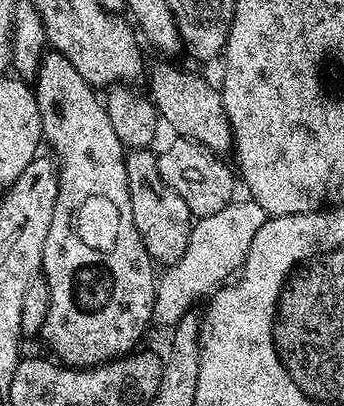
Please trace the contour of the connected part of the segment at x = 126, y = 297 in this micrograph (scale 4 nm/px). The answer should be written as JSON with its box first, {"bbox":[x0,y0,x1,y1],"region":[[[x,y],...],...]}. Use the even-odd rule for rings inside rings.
{"bbox":[32,49,156,369],"region":[[[53,49],[42,56],[32,86],[40,105],[42,137],[45,146],[54,150],[52,155],[58,164],[56,205],[52,209],[52,223],[48,225],[48,237],[44,241],[41,269],[52,293],[52,305],[42,326],[41,338],[46,339],[47,345],[58,354],[56,359],[59,364],[89,369],[125,356],[141,344],[138,342],[154,318],[156,264],[148,249],[144,249],[136,221],[132,221],[126,172],[127,148],[122,146],[120,137],[116,137],[112,130],[112,121],[108,121],[106,104],[99,92],[84,81],[80,73],[76,73],[68,57]],[[81,343],[86,343],[87,349],[94,355],[78,355]]]}

